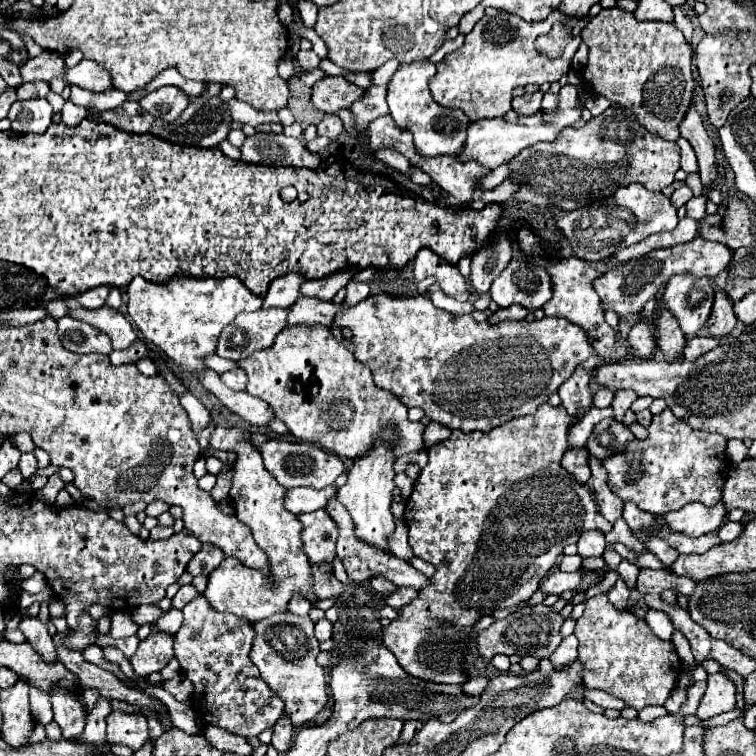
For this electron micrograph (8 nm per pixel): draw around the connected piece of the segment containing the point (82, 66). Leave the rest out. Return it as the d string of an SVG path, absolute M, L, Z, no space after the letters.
M82 60L78 66L70 68L68 74L66 74L66 80L70 84L76 84L80 88L86 88L86 90L94 90L94 92L102 92L102 90L108 90L112 88L112 82L110 82L110 74L106 70L102 70L96 62L92 60Z

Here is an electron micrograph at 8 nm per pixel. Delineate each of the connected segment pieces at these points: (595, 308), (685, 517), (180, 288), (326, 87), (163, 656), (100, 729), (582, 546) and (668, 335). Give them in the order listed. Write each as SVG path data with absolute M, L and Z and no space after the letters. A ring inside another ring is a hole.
M552 258L546 266L548 274L552 276L554 284L554 296L544 304L544 314L554 318L566 318L572 324L578 324L582 330L586 330L586 336L590 336L590 346L594 348L594 354L600 358L608 358L614 350L616 334L604 320L604 310L600 308L600 298L596 290L592 288L592 280L598 276L598 272L586 264L580 258Z
M722 500L714 504L714 508L706 508L704 504L694 502L686 504L682 510L668 512L662 516L662 520L666 520L666 524L672 530L684 532L688 536L702 536L716 532L722 526L722 518L726 518L726 506L722 504Z
M138 276L128 284L128 316L146 342L158 346L182 372L198 378L198 372L206 368L206 356L216 354L220 332L234 322L240 312L254 312L262 306L262 298L250 294L250 290L238 278L174 278L168 284L154 284Z
M324 76L312 86L312 106L324 114L334 114L340 108L350 108L354 100L358 100L364 90L344 76Z
M152 632L148 638L140 640L140 646L130 662L132 662L132 668L138 676L148 676L150 672L158 672L162 666L166 666L172 656L174 656L174 638L166 632Z
M100 698L98 704L92 708L92 712L86 716L86 728L78 740L72 740L76 744L88 744L94 748L100 748L106 744L106 716L112 712L108 698Z
M590 530L590 532L580 536L580 540L578 540L578 554L580 556L602 556L604 546L606 546L604 534L598 532L598 530Z
M666 310L658 312L658 334L660 334L658 348L662 350L664 360L668 360L668 362L680 360L684 344L686 344L686 338L684 338L676 318Z

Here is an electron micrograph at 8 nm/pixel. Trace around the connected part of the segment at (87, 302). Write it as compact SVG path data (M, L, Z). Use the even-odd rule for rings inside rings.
M98 286L98 288L94 288L94 290L86 290L86 292L78 294L76 298L78 298L78 302L80 302L84 308L88 308L88 310L98 310L98 308L104 306L110 290L112 290L110 286Z

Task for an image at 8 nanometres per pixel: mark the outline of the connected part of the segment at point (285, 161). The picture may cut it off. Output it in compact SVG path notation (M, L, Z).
M256 132L248 136L240 148L242 160L250 164L266 164L266 166L304 166L316 168L320 158L306 150L306 146L284 134L272 132Z

